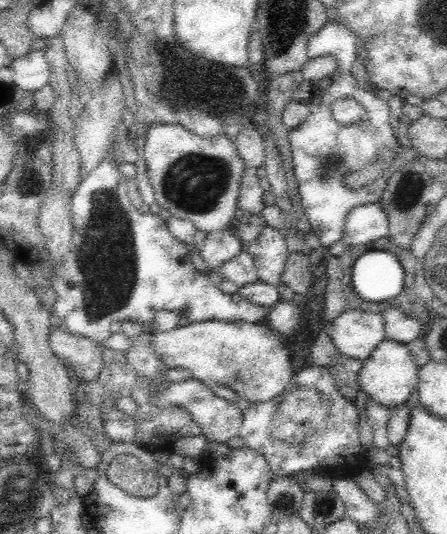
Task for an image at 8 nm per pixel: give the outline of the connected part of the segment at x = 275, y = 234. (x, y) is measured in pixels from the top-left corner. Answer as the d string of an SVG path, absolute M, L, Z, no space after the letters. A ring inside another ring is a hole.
M266 225L253 241L243 244L242 250L252 255L260 282L274 286L281 284L289 256L283 230Z

